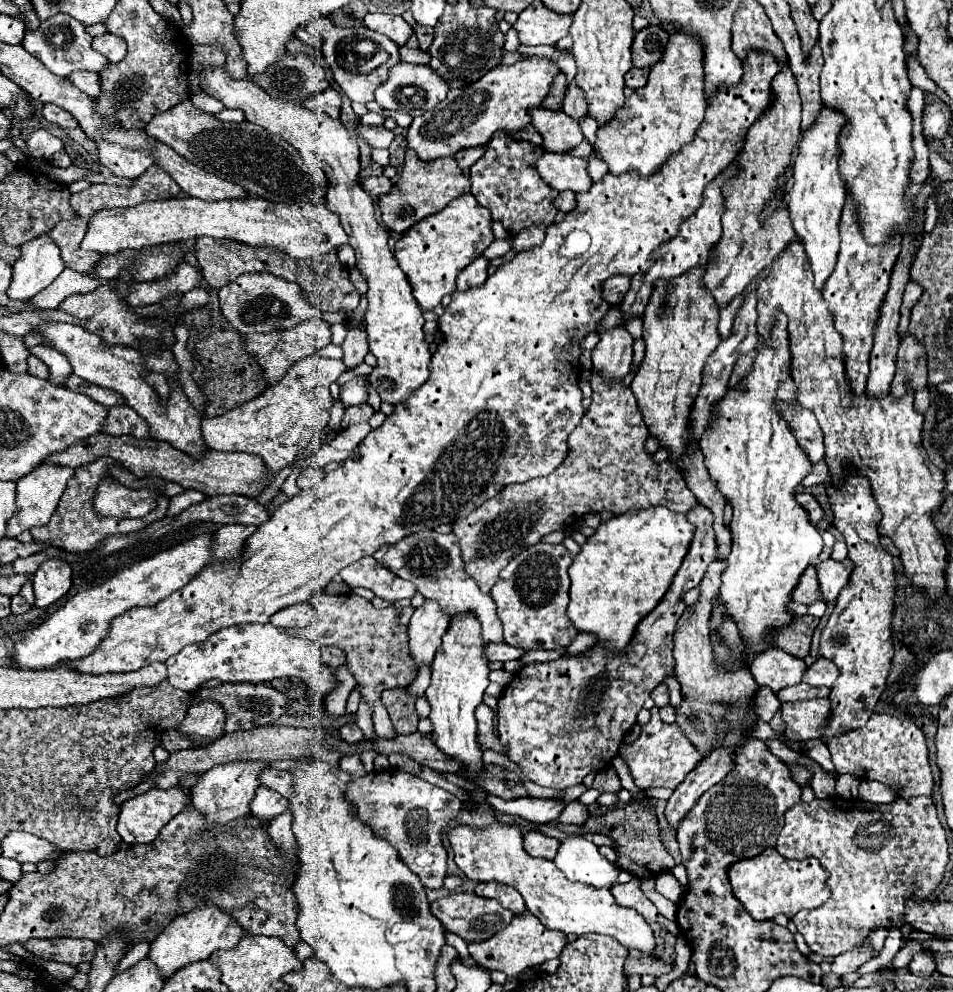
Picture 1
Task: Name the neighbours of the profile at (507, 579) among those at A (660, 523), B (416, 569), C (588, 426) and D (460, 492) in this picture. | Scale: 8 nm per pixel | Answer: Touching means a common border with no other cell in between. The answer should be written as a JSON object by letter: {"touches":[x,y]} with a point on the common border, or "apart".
{"A":{"touches":[569,598]},"B":{"touches":[498,617]},"C":{"touches":[508,563]},"D":"apart"}

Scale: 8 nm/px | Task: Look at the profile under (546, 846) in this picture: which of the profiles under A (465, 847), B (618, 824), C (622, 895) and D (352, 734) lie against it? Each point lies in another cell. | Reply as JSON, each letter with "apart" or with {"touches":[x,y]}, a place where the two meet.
{"A":{"touches":[530,854]},"B":"apart","C":"apart","D":"apart"}

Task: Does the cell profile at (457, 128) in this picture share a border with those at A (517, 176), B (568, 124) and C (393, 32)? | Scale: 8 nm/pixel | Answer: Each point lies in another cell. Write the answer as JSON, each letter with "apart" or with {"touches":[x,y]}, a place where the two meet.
{"A":{"touches":[499,131]},"B":{"touches":[529,113]},"C":"apart"}

